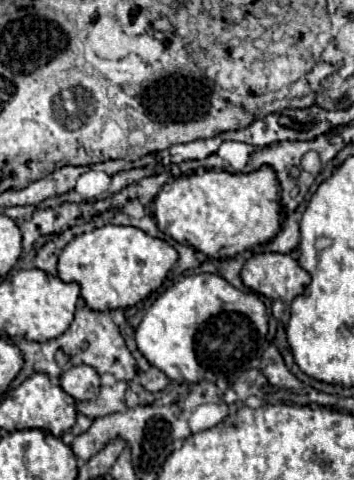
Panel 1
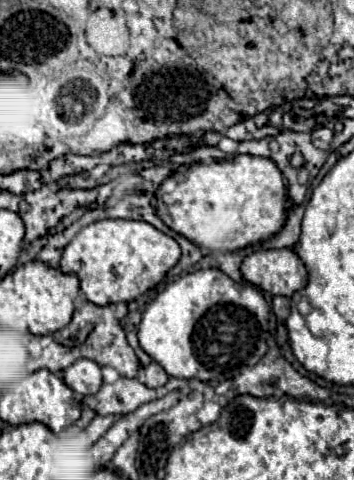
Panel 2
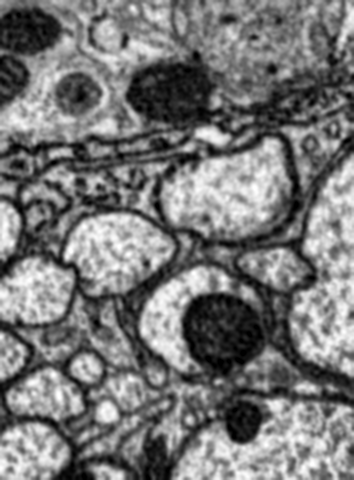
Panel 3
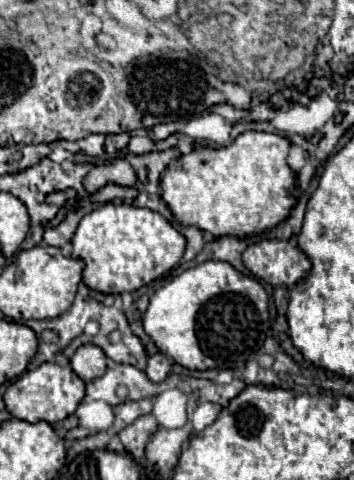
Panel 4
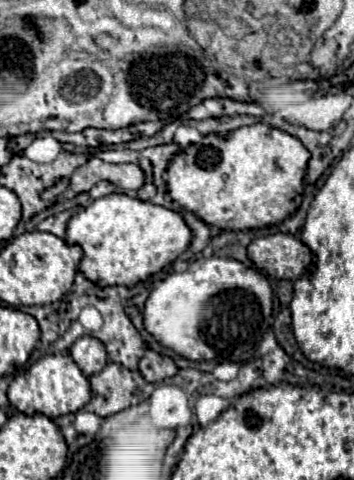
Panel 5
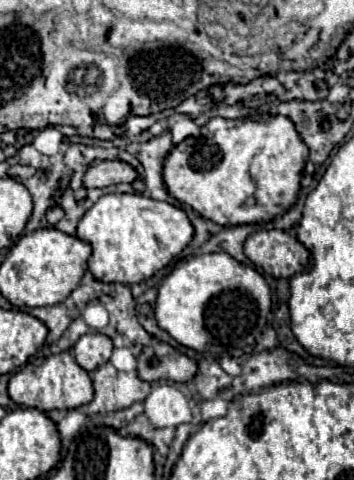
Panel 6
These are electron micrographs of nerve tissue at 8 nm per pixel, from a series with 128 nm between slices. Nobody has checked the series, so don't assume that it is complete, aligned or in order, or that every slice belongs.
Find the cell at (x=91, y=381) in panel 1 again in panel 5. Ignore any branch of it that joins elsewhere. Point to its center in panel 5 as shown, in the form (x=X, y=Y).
(x=89, y=355)

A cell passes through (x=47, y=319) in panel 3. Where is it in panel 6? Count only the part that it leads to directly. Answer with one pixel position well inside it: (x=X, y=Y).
(x=45, y=267)

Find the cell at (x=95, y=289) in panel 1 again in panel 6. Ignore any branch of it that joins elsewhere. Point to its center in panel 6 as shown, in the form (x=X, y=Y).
(x=132, y=237)

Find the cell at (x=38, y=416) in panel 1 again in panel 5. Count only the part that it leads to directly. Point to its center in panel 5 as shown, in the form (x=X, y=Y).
(x=58, y=385)

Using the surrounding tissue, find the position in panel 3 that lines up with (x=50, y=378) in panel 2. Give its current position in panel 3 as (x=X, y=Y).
(x=50, y=377)

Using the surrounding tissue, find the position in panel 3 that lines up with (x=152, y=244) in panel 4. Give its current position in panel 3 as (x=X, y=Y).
(x=148, y=242)

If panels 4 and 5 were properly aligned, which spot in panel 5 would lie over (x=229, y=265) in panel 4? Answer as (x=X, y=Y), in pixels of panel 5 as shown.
(x=232, y=264)

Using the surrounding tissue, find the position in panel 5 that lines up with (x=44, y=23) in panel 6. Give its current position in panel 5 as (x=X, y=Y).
(x=41, y=26)

